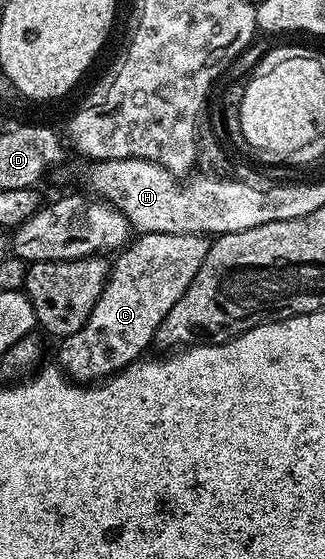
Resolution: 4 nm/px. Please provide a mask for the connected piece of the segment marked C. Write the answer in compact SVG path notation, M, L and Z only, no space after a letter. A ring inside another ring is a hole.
M139 234L134 240L128 241L110 263L107 282L89 320L85 320L77 332L58 343L59 369L73 382L98 384L144 357L146 350L143 349L154 343L161 320L169 316L169 308L173 308L173 304L185 296L185 288L189 288L193 276L197 276L197 268L201 268L201 260L205 260L208 245L208 239L202 234Z

